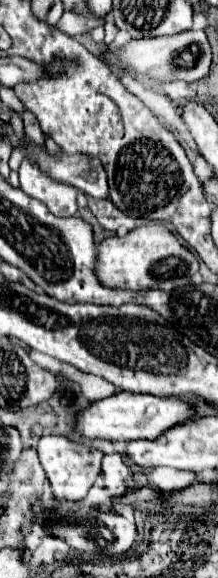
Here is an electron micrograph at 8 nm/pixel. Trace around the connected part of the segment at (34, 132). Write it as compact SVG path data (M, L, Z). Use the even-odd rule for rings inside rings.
M24 112L22 114L22 120L24 120L24 128L26 128L26 136L30 136L30 140L38 146L46 146L44 144L44 134L40 126L38 126L38 120L30 114L30 112Z

